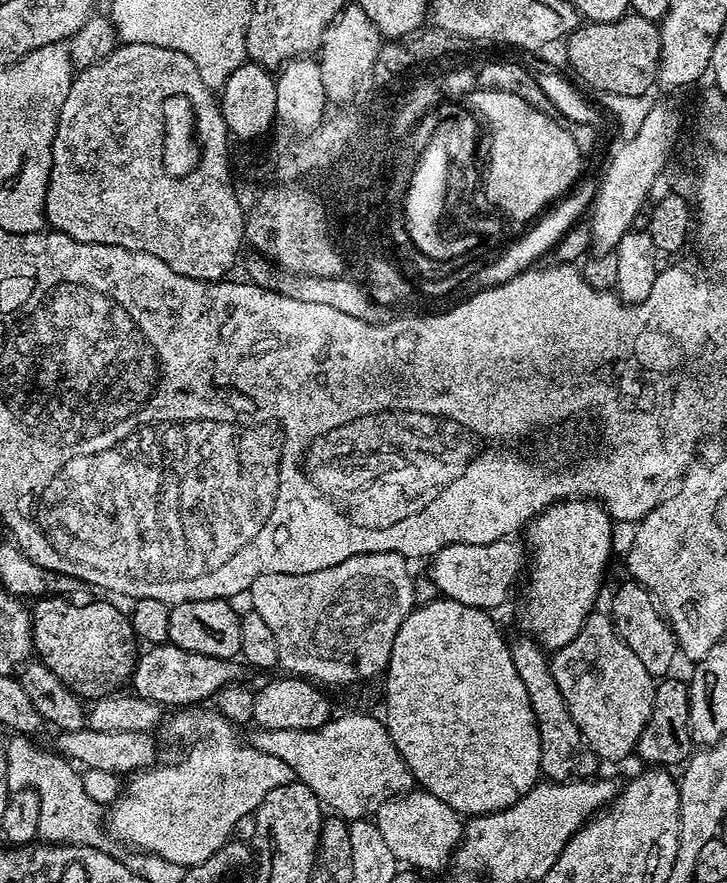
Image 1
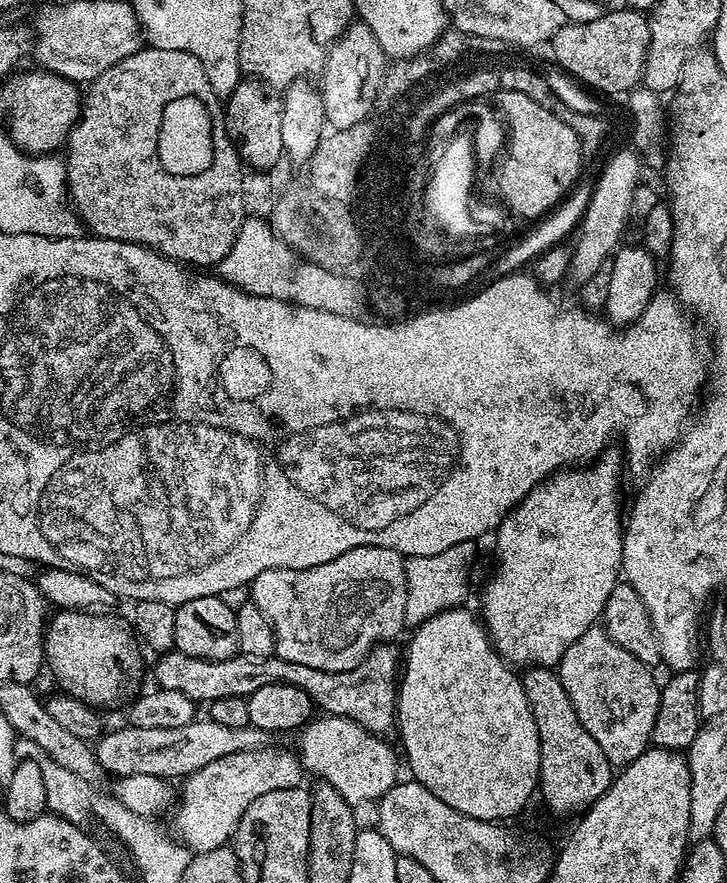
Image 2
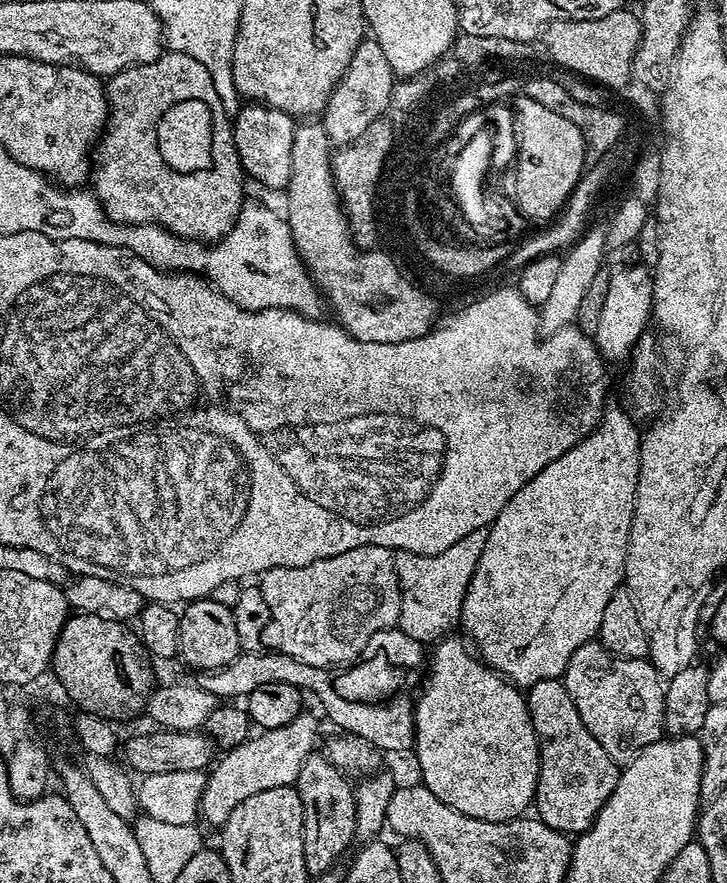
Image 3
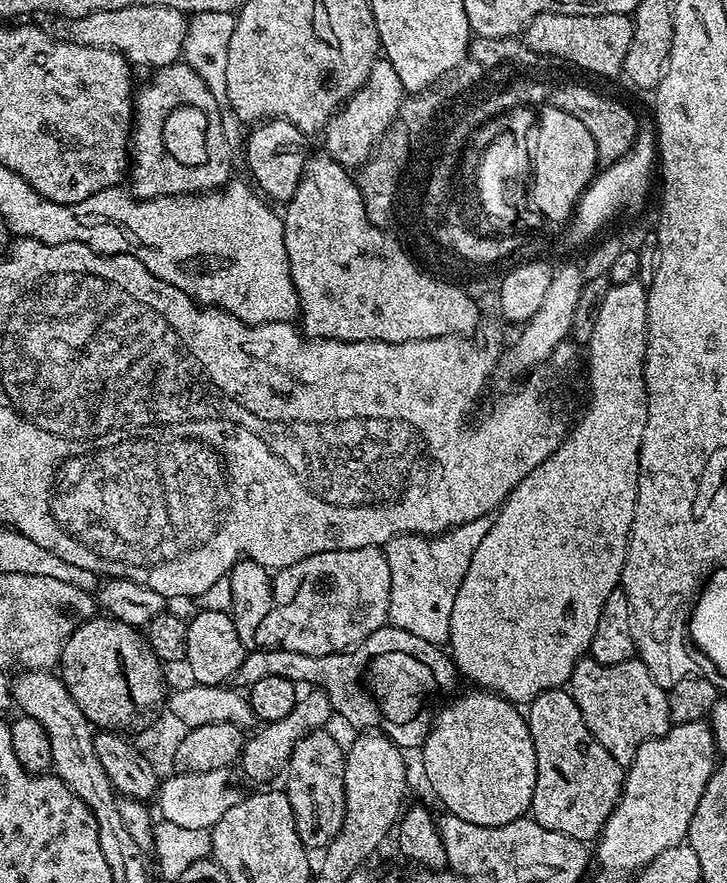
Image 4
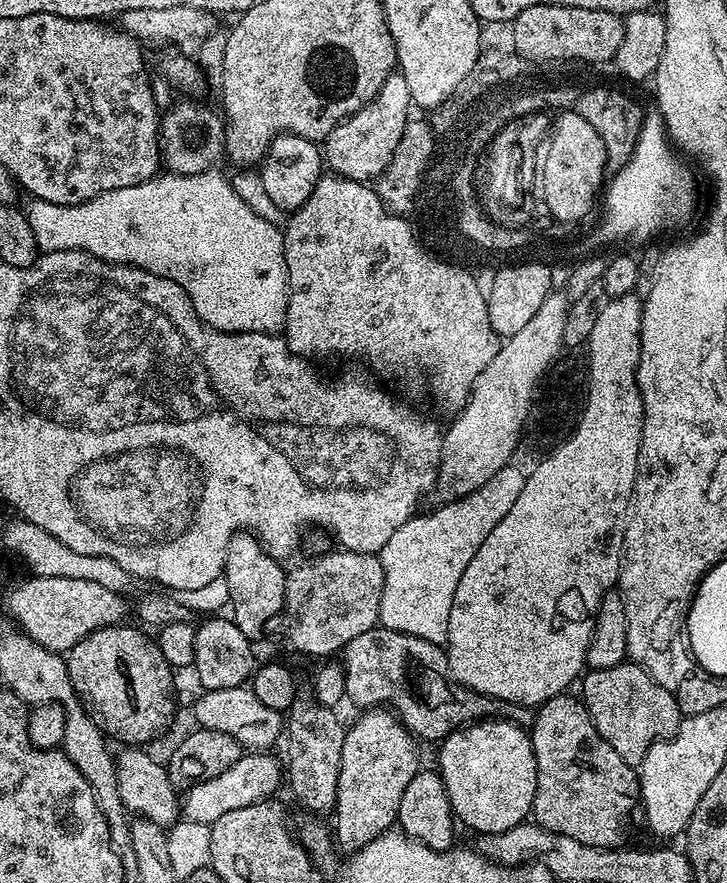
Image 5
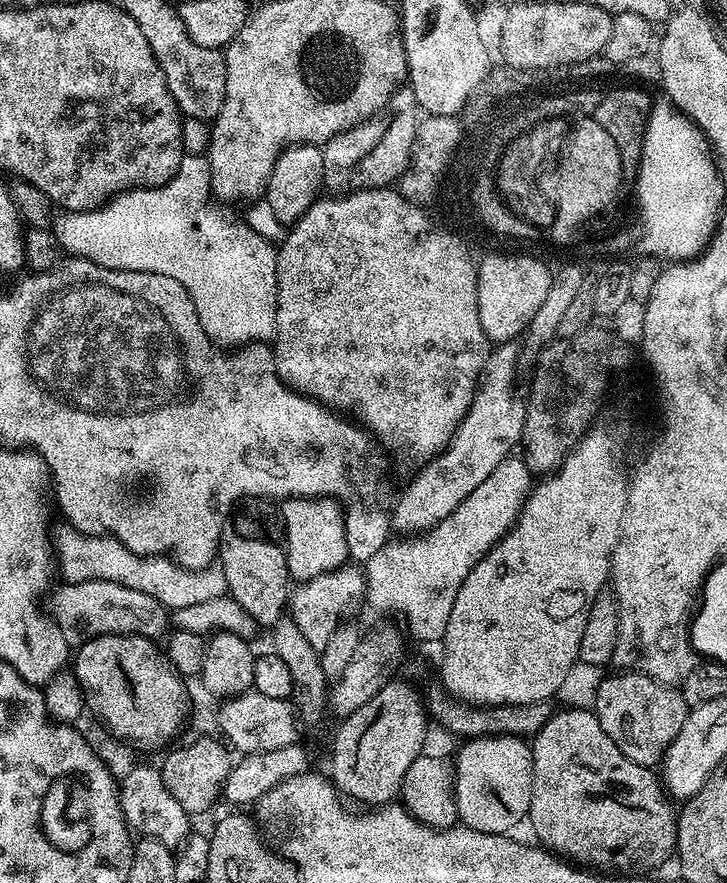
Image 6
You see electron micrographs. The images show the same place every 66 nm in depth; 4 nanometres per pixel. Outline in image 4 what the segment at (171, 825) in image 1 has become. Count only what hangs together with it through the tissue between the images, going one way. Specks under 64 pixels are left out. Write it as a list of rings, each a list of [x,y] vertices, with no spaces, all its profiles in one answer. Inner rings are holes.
[[[298,682],[295,686],[294,710],[290,710],[286,718],[278,718],[278,722],[264,724],[257,736],[249,735],[245,739],[238,764],[244,767],[245,774],[252,780],[268,780],[275,772],[283,773],[296,745],[311,737],[308,735],[318,731],[328,719],[333,719],[332,703],[324,688],[314,682]]]

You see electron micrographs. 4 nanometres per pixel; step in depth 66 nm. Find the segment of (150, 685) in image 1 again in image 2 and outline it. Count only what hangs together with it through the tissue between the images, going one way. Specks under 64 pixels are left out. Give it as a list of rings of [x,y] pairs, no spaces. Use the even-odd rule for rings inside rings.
[[[388,642],[377,644],[369,652],[368,657],[358,667],[349,672],[314,670],[310,666],[302,666],[299,662],[286,662],[275,654],[265,660],[255,660],[249,656],[239,654],[225,660],[203,660],[173,650],[163,653],[159,657],[161,660],[156,664],[155,683],[166,690],[178,690],[178,694],[186,694],[186,698],[190,698],[193,702],[201,702],[200,700],[211,702],[218,698],[238,698],[239,696],[247,698],[250,694],[254,694],[254,690],[262,690],[262,686],[289,684],[306,690],[306,694],[310,694],[313,705],[321,713],[330,716],[345,716],[354,722],[358,722],[358,726],[362,726],[366,730],[377,734],[388,734],[388,731],[393,731],[396,728],[396,693],[398,691],[398,681],[402,675],[401,649],[392,647],[396,646]]]

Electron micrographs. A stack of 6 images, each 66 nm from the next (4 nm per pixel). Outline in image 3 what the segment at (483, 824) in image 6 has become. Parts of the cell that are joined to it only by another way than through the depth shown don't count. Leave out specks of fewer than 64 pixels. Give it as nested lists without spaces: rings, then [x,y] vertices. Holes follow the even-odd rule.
[[[449,634],[431,649],[424,693],[414,704],[414,757],[420,767],[419,779],[434,798],[446,802],[446,806],[458,810],[458,814],[466,814],[482,822],[519,820],[527,813],[524,812],[527,808],[529,811],[533,807],[540,773],[540,747],[525,693],[484,664],[473,649],[457,636]]]

